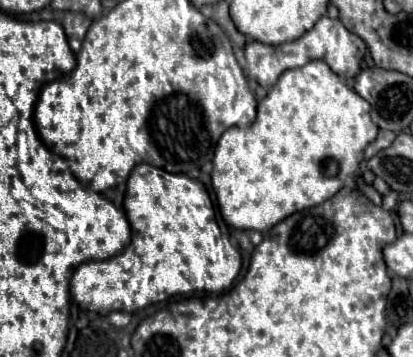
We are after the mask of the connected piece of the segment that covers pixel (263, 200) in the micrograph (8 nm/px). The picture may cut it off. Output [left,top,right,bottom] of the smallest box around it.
[213,61,379,231]

